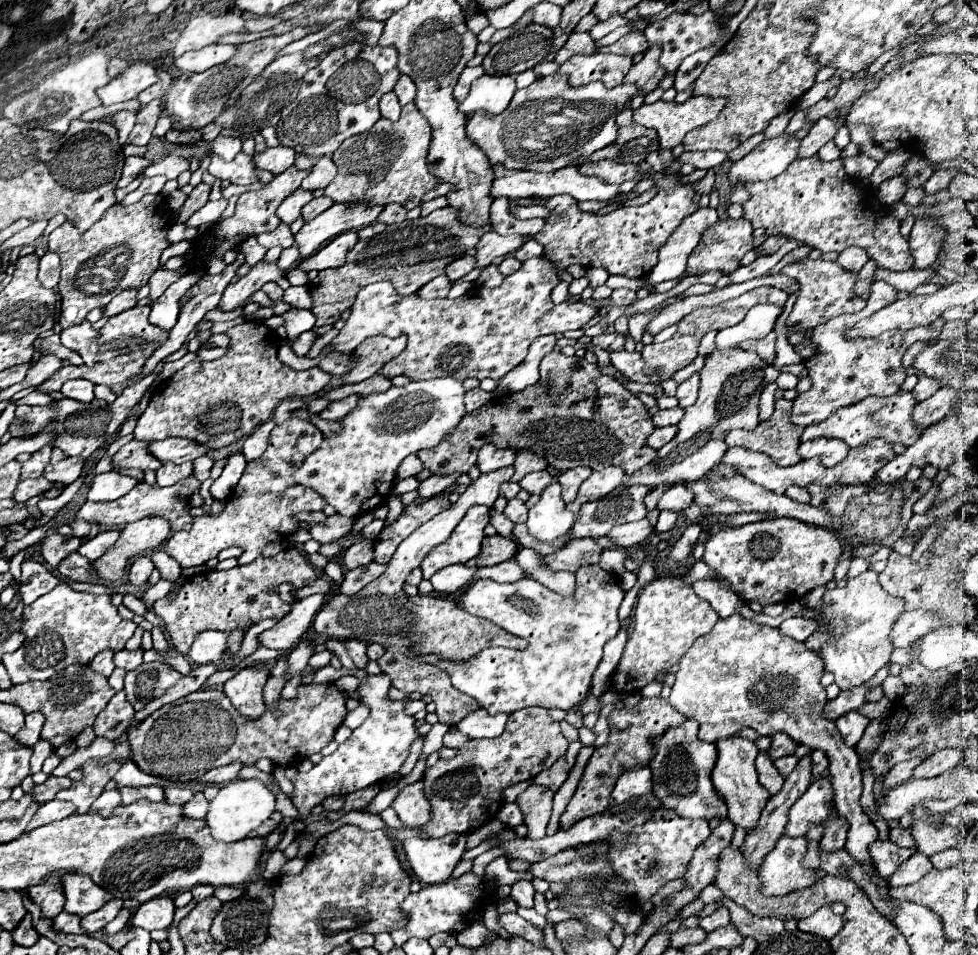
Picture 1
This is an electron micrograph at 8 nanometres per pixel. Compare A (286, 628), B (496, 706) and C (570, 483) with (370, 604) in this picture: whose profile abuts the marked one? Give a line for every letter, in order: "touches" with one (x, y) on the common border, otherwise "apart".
A: touches (318, 611)
B: touches (471, 656)
C: apart

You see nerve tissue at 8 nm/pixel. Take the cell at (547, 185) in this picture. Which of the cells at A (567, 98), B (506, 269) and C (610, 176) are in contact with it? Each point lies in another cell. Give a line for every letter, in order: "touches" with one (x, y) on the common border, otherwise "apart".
A: touches (530, 170)
B: apart
C: touches (595, 177)

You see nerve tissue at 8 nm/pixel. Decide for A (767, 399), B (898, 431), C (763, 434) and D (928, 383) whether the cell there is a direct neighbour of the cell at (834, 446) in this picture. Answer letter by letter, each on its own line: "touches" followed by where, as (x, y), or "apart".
A: apart
B: touches (829, 437)
C: touches (797, 451)
D: apart

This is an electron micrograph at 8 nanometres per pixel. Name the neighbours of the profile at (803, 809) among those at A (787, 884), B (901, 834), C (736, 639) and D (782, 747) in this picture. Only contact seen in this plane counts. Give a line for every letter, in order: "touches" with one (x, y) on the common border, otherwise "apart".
A: touches (793, 836)
B: apart
C: touches (831, 785)
D: apart

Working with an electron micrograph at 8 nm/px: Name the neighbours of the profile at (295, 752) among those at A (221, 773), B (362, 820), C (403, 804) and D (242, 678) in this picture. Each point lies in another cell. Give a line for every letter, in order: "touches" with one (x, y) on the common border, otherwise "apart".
A: touches (221, 766)
B: apart
C: apart
D: touches (238, 711)

